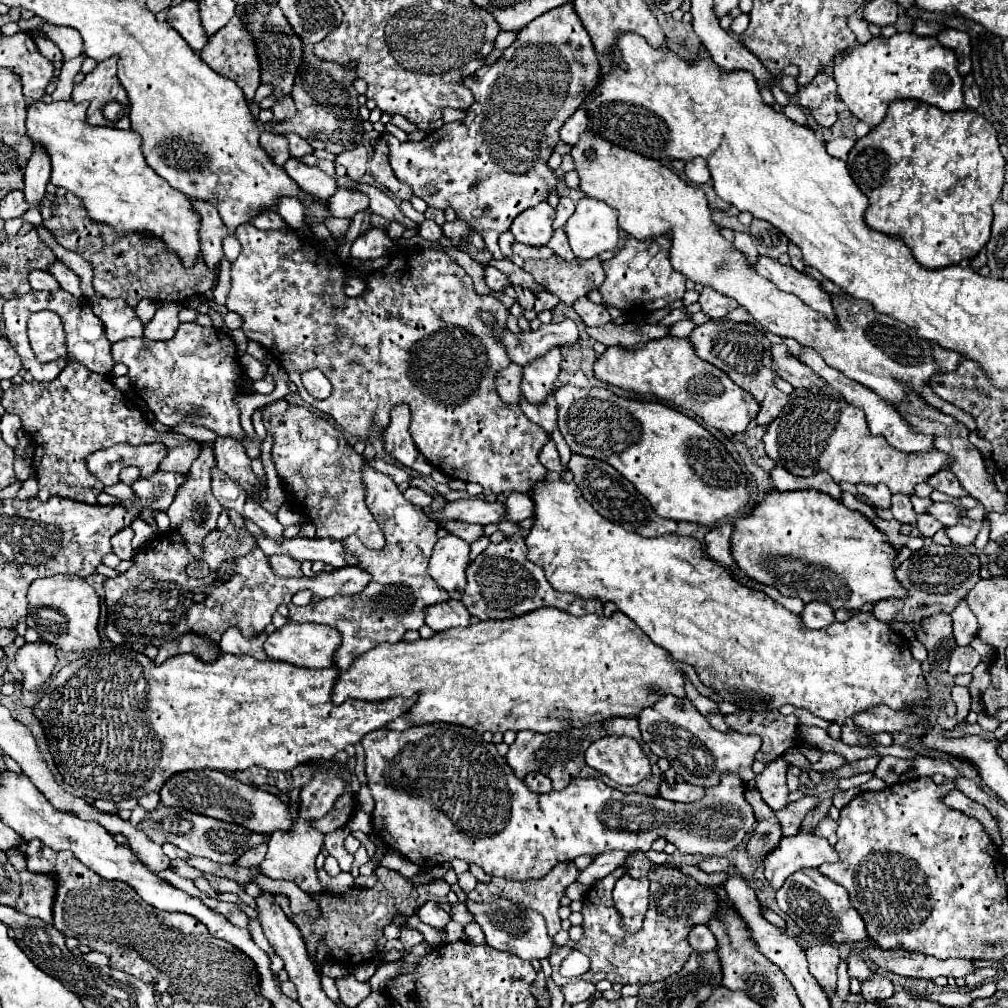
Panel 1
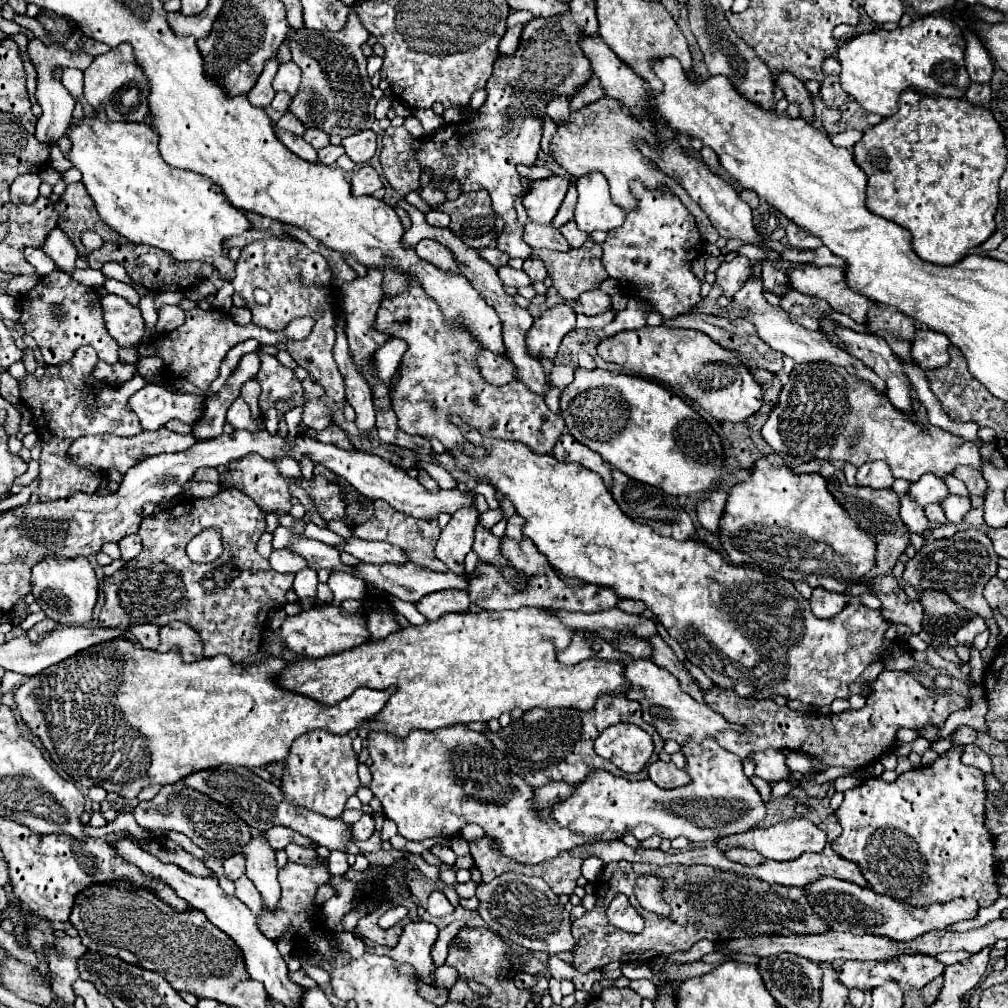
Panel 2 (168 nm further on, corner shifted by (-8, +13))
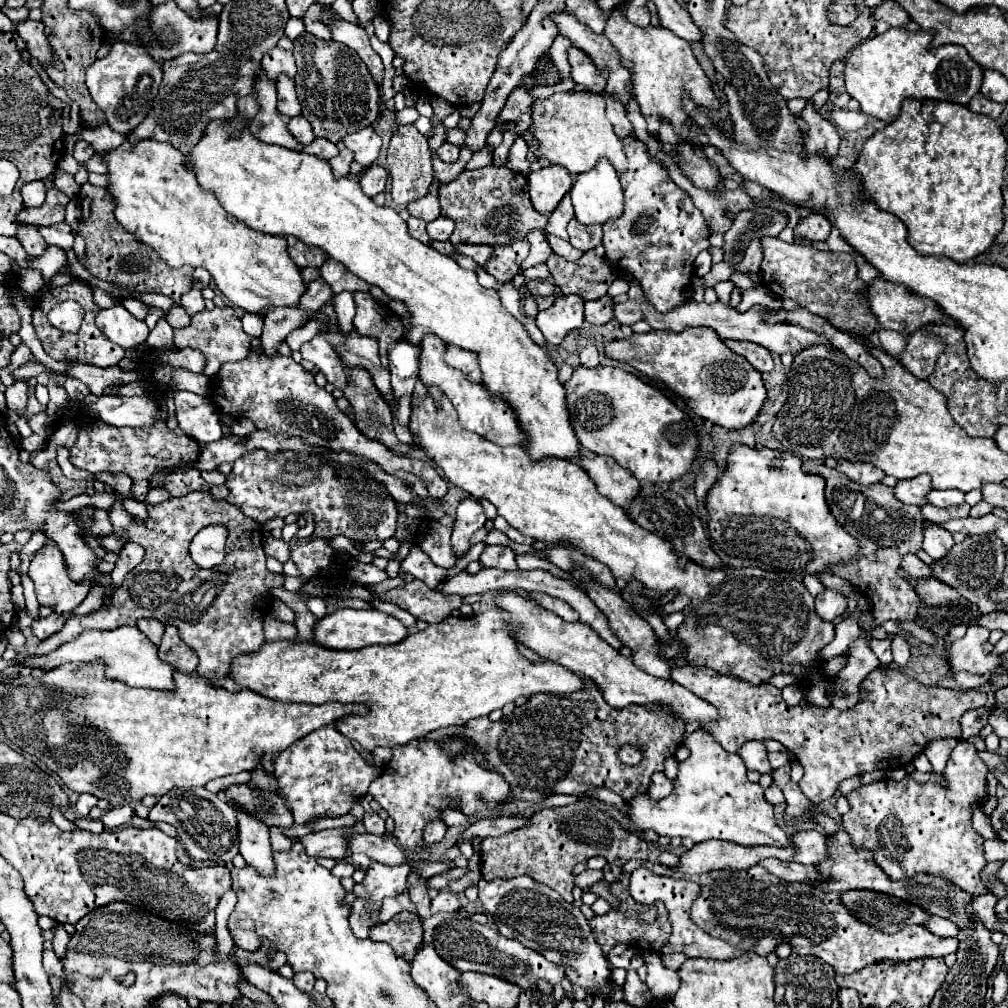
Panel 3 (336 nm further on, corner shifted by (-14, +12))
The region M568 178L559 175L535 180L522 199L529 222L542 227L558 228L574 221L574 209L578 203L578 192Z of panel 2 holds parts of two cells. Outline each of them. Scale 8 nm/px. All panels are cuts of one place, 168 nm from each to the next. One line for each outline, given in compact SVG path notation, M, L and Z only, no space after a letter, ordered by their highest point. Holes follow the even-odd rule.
M559 175L533 181L530 192L522 199L529 222L542 227L551 226L570 183L568 178Z
M570 184L570 187L566 192L566 196L564 197L564 201L560 205L554 220L552 220L551 226L554 226L554 228L557 229L563 224L566 224L566 222L574 221L574 209L576 208L577 203L578 192L576 186L574 184Z

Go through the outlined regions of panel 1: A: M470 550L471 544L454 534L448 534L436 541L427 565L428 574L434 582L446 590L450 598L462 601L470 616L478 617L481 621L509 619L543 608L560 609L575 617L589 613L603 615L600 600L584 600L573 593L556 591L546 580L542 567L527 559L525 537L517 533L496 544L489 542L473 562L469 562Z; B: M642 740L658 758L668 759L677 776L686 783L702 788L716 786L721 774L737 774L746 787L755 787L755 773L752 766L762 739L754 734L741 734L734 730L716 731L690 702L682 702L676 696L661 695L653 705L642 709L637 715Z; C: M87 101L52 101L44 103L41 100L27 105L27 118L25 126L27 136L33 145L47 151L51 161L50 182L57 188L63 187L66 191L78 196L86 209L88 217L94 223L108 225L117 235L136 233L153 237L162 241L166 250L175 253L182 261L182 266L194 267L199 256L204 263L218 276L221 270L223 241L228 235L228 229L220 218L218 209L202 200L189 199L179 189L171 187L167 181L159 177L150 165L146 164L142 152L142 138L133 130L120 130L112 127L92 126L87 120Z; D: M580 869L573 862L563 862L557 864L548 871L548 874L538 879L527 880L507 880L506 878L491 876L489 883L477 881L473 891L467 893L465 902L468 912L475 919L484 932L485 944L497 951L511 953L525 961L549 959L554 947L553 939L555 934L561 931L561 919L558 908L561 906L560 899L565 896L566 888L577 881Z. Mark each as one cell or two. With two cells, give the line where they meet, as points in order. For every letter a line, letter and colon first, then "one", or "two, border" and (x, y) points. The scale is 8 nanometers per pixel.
A: two, border (469, 562), (464, 571), (466, 584), (459, 599)
B: one
C: two, border (193, 200), (191, 202), (192, 206), (200, 218), (198, 235), (201, 255)
D: two, border (468, 899), (487, 902), (504, 896), (521, 906), (533, 909), (542, 915), (551, 938)

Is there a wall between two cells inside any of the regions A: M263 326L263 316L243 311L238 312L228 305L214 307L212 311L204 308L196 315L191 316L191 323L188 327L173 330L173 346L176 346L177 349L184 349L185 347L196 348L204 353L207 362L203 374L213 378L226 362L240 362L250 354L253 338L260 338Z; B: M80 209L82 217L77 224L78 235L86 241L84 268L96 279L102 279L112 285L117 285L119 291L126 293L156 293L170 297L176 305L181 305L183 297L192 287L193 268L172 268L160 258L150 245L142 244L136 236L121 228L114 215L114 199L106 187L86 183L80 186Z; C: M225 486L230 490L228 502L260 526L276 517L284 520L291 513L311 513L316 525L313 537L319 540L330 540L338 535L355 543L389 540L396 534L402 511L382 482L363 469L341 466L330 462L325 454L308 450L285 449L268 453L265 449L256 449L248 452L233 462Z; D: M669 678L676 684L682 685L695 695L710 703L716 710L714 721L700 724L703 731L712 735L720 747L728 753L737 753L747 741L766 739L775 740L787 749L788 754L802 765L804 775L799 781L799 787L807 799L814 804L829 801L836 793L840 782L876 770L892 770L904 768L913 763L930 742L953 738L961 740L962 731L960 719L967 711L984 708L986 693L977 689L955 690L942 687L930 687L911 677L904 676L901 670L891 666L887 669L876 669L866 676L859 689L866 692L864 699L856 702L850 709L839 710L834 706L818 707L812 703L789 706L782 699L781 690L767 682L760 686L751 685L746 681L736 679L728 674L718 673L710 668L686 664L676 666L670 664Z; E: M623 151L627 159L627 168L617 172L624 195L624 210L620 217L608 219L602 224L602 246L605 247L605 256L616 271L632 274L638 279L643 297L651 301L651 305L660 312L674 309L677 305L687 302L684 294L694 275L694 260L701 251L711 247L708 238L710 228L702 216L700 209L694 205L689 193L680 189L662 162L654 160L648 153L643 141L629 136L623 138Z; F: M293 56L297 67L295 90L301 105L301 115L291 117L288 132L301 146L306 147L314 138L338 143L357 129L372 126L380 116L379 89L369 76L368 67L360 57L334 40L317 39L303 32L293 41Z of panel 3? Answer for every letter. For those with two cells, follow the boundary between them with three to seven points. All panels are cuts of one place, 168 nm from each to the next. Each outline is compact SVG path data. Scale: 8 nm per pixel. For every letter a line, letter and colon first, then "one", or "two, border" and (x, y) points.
A: two, border (238, 312), (242, 329), (252, 338)
B: one
C: one
D: one
E: one
F: two, border (301, 113), (311, 126), (315, 137)

